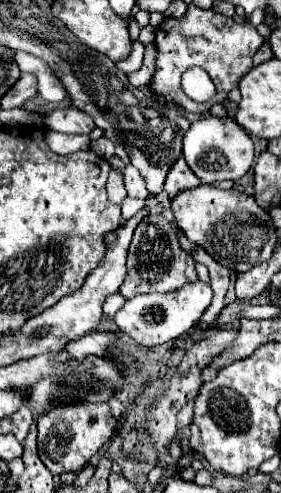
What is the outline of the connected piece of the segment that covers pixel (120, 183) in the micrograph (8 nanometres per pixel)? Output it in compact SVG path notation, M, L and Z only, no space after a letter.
M116 168L110 170L110 176L108 176L108 184L106 184L106 190L108 190L108 196L112 202L120 204L126 196L126 188L124 188L124 174Z

